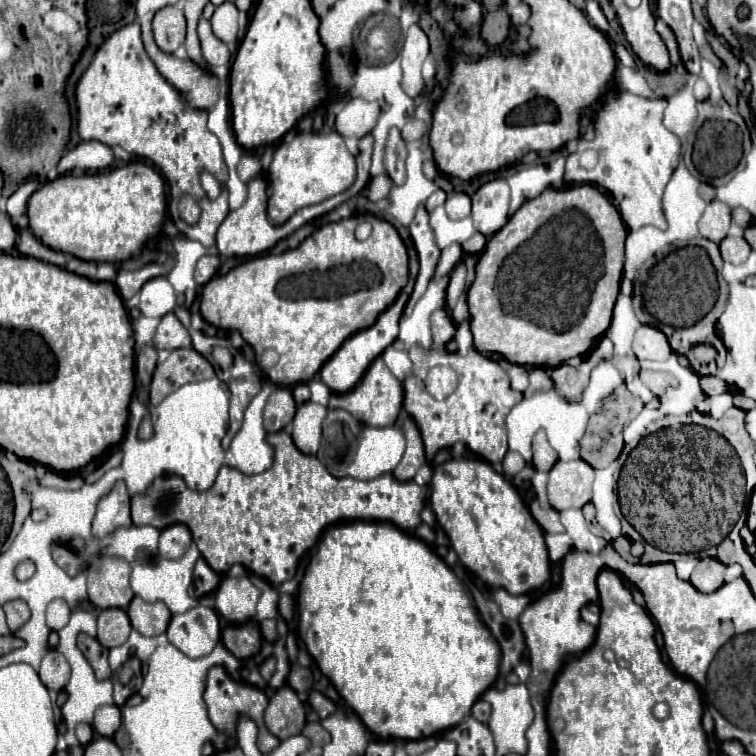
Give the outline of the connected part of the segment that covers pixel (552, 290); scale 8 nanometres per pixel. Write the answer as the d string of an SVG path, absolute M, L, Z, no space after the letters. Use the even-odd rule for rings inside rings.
M572 184L562 188L546 188L540 198L534 198L534 202L524 202L522 208L518 208L506 226L498 230L486 244L478 264L476 264L476 280L468 290L468 306L470 306L470 326L474 334L474 346L480 352L498 352L506 356L510 362L522 364L522 366L558 366L566 362L572 356L582 356L590 350L592 342L602 336L612 320L612 308L620 290L620 276L624 266L624 240L626 240L626 224L620 216L620 212L612 206L612 202L606 198L602 190L598 190L592 184Z

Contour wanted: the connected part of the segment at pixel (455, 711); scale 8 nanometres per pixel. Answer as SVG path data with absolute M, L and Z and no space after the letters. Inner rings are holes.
M350 522L342 526L332 526L324 532L324 536L318 542L316 554L312 556L298 588L298 634L306 644L310 656L320 666L322 674L336 686L340 696L356 710L364 726L384 740L422 740L446 732L448 728L460 724L470 714L472 704L498 678L498 658L500 658L498 642L494 642L490 630L482 626L482 620L474 610L474 602L468 590L456 578L452 568L424 540L416 538L414 534L402 532L400 528L388 522Z

